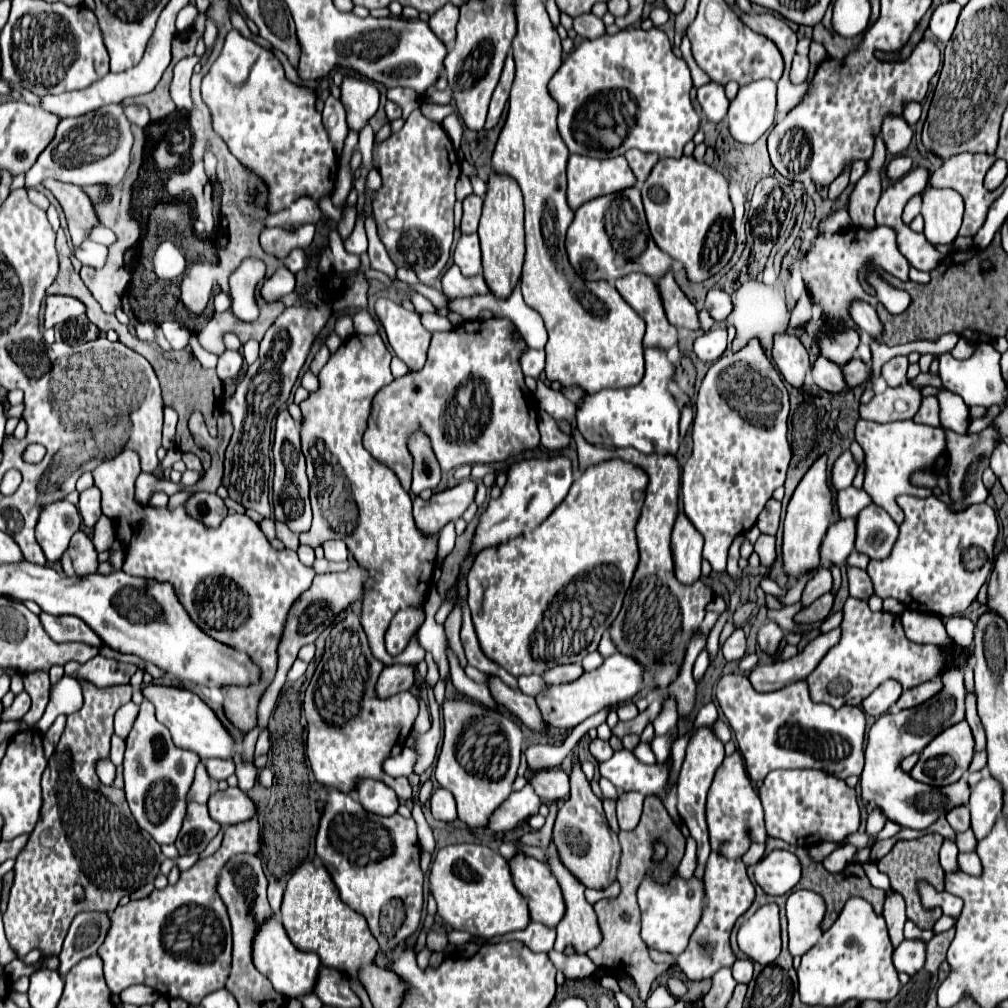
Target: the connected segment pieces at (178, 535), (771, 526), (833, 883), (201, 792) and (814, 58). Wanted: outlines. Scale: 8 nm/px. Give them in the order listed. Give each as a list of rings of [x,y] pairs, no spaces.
[[[123,450],[111,460],[105,460],[93,470],[95,486],[103,494],[103,514],[109,516],[115,522],[117,528],[117,538],[125,544],[127,558],[123,564],[123,570],[131,576],[149,576],[155,580],[169,580],[175,590],[179,600],[183,602],[185,610],[193,618],[193,622],[213,636],[219,642],[225,642],[237,650],[243,650],[259,664],[263,670],[263,682],[259,686],[249,686],[249,688],[231,688],[223,690],[225,694],[225,714],[227,718],[243,732],[249,732],[257,724],[257,702],[263,694],[263,690],[271,684],[275,670],[277,670],[277,648],[279,640],[283,638],[283,628],[287,622],[287,614],[295,602],[313,582],[315,572],[307,566],[303,566],[297,558],[297,552],[293,550],[275,550],[271,548],[269,540],[261,532],[261,528],[245,514],[231,514],[223,520],[223,524],[215,530],[205,528],[203,524],[195,522],[193,518],[187,518],[187,512],[183,506],[177,510],[169,512],[167,508],[151,508],[151,506],[141,506],[135,504],[133,498],[133,486],[135,480],[141,473],[139,454],[135,450]]]
[[[771,498],[757,518],[757,528],[761,530],[761,534],[775,536],[779,528],[779,516],[781,516],[781,502]]]
[[[768,837],[768,853],[776,848],[789,850],[789,852],[793,852],[793,854],[795,854],[795,856],[801,860],[801,866],[803,866],[803,876],[801,876],[799,884],[795,886],[795,890],[799,890],[799,888],[807,888],[807,890],[815,890],[817,894],[821,894],[821,896],[823,896],[823,900],[825,900],[826,904],[825,918],[821,924],[823,931],[828,930],[832,926],[833,922],[837,920],[837,916],[839,916],[841,908],[845,906],[847,898],[851,898],[851,896],[861,896],[861,898],[865,898],[867,902],[871,902],[871,904],[873,904],[873,910],[875,910],[879,916],[883,914],[883,904],[885,904],[885,896],[887,896],[887,894],[885,894],[883,890],[879,890],[879,888],[873,888],[873,886],[869,886],[869,880],[867,880],[867,876],[865,876],[863,868],[861,868],[857,862],[853,862],[853,864],[845,866],[845,870],[841,870],[841,872],[835,872],[835,874],[831,874],[831,872],[823,870],[823,864],[821,864],[821,862],[815,862],[815,860],[809,856],[809,852],[807,852],[805,848],[788,844],[785,841],[779,839]]]
[[[199,764],[195,770],[195,780],[191,784],[191,790],[187,794],[187,802],[199,802],[199,804],[207,804],[211,796],[211,780],[207,778],[205,766]]]
[[[812,40],[810,45],[810,51],[809,51],[810,70],[809,70],[809,76],[807,77],[807,80],[810,80],[813,78],[816,67],[817,67],[816,65],[818,65],[820,62],[825,60],[826,55],[827,55],[827,52],[824,46]]]

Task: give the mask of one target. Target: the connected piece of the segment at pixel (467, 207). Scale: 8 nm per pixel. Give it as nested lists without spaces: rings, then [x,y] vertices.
[[[469,194],[463,200],[463,220],[461,220],[461,232],[463,234],[477,232],[477,224],[481,218],[481,206],[483,206],[483,198],[477,194]]]

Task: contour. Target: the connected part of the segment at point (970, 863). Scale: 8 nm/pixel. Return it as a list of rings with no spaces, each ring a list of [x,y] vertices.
[[[975,852],[971,854],[959,854],[959,866],[963,872],[971,874],[971,876],[981,876],[983,874],[983,866],[981,866],[981,860]]]

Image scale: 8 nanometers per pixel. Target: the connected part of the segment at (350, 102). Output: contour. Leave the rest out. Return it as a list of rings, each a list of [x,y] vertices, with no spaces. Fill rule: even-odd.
[[[345,76],[343,82],[341,82],[341,102],[343,102],[345,110],[347,110],[349,128],[355,126],[355,130],[361,130],[369,122],[369,118],[377,112],[377,108],[379,108],[379,90],[369,80],[359,80],[355,76]]]

